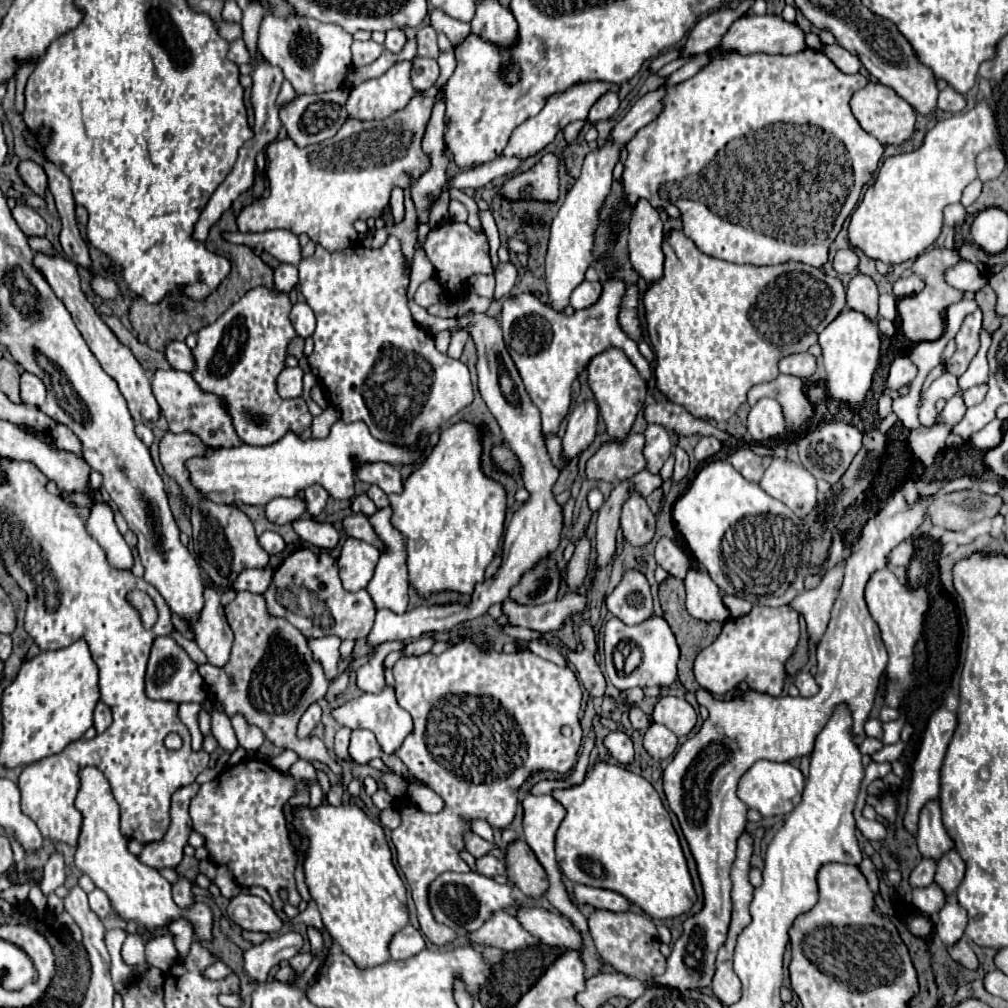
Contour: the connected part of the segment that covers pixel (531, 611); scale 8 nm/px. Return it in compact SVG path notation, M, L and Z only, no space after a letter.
M569 591L561 599L543 603L539 607L515 607L515 603L503 601L503 611L509 617L511 625L527 627L539 633L555 633L565 627L565 621L581 613L587 605L587 595L579 591Z

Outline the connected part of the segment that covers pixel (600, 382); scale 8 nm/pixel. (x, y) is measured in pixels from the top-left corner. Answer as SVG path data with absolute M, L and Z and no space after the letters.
M619 349L605 351L605 353L597 355L595 359L591 359L591 363L587 367L587 375L589 375L591 391L599 403L601 417L605 421L607 435L611 439L615 439L617 443L621 443L623 439L627 439L637 413L643 409L647 387L645 387L643 379L639 377L639 371L629 363L629 359Z

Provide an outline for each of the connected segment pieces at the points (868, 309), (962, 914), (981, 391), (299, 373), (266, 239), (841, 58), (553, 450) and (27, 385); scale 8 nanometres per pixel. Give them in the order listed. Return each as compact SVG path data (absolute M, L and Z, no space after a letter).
M857 275L851 279L847 287L847 307L863 313L867 319L877 321L879 311L877 311L877 285L873 283L871 277L867 275Z
M949 899L945 907L937 913L937 933L945 945L957 943L967 927L967 911L955 901Z
M987 383L977 385L977 387L969 389L969 391L965 391L965 395L963 395L963 397L965 397L967 407L973 407L973 405L981 403L981 401L983 401L983 397L985 397L985 393L987 393Z
M285 367L279 375L279 395L285 399L303 395L303 369L301 367Z
M273 229L263 233L225 233L225 239L233 243L243 243L257 251L269 251L281 263L299 265L301 261L301 245L291 231Z
M835 43L835 45L823 45L821 51L835 63L835 67L837 67L839 71L843 71L843 73L847 73L847 75L859 73L859 69L862 67L857 56L851 54L847 49L843 49L843 47L837 45L837 43Z
M557 434L548 435L546 437L546 446L552 463L555 463L555 467L559 471L563 471L567 467L567 459L561 457L562 445L560 437Z
M27 371L21 375L21 399L23 399L23 403L35 405L35 407L41 407L45 403L43 383L39 383L39 379L35 379L35 375L31 375Z

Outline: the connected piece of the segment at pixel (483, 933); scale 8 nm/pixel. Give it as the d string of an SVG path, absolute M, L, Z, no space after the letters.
M499 911L499 915L493 915L479 931L471 933L469 937L473 939L473 943L495 945L505 951L517 951L539 943L539 939L535 939L527 929L523 929L517 917L509 911Z

